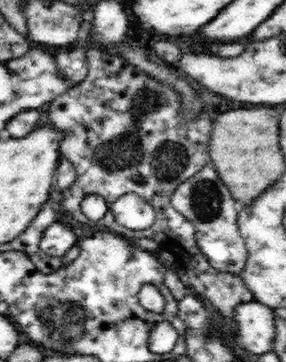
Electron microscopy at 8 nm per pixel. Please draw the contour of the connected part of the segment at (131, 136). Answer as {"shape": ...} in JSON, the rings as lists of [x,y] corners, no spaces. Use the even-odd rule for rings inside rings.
{"shape":[[[90,46],[86,52],[86,58],[89,70],[85,80],[78,82],[66,93],[61,93],[61,96],[50,101],[49,114],[47,114],[54,130],[63,135],[60,144],[62,156],[71,162],[76,172],[75,181],[62,194],[63,208],[79,222],[107,226],[111,233],[119,234],[119,230],[113,230],[116,219],[110,210],[110,204],[113,204],[119,196],[127,193],[141,196],[155,209],[154,223],[145,230],[131,230],[123,227],[121,234],[131,238],[154,239],[156,242],[169,241],[182,246],[187,252],[187,256],[191,257],[190,260],[178,260],[178,269],[186,269],[190,272],[187,274],[187,284],[193,293],[202,296],[217,311],[221,312],[223,318],[227,320],[227,324],[231,324],[231,330],[237,334],[235,308],[239,304],[254,302],[253,293],[245,287],[238,275],[218,272],[210,266],[199,251],[192,221],[185,219],[170,203],[175,188],[195,176],[196,172],[199,172],[205,164],[210,163],[209,145],[213,123],[209,121],[208,111],[203,108],[201,113],[188,117],[183,112],[183,97],[172,86],[150,77],[144,70],[138,69],[136,65],[132,65],[117,54]],[[89,194],[97,194],[105,199],[107,212],[98,221],[92,221],[81,211],[81,201]]]}

